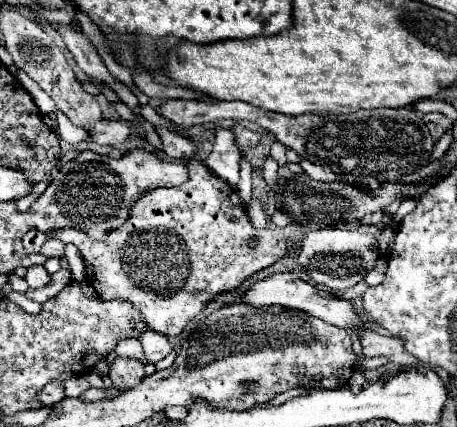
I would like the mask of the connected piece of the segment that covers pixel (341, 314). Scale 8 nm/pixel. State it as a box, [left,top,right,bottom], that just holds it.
[234,272,362,334]

